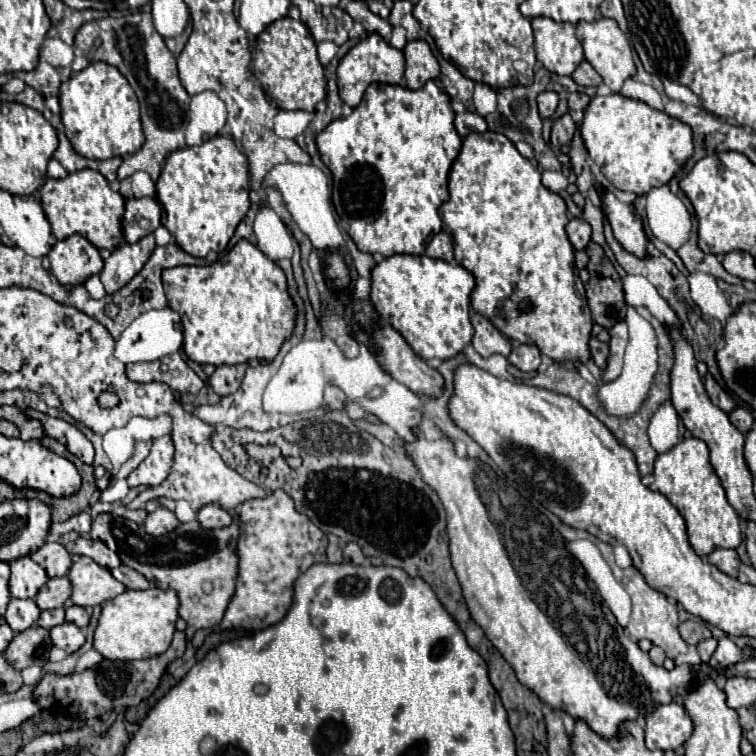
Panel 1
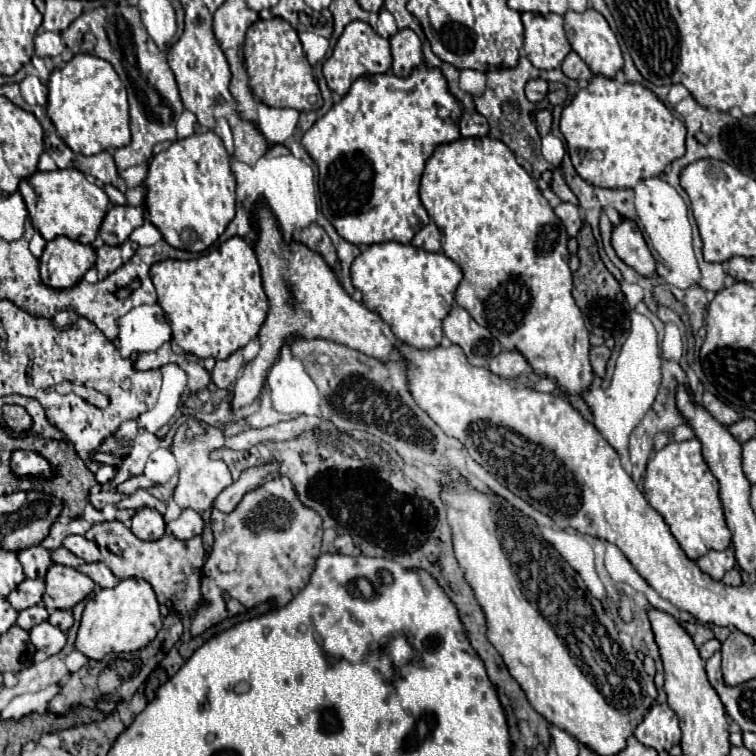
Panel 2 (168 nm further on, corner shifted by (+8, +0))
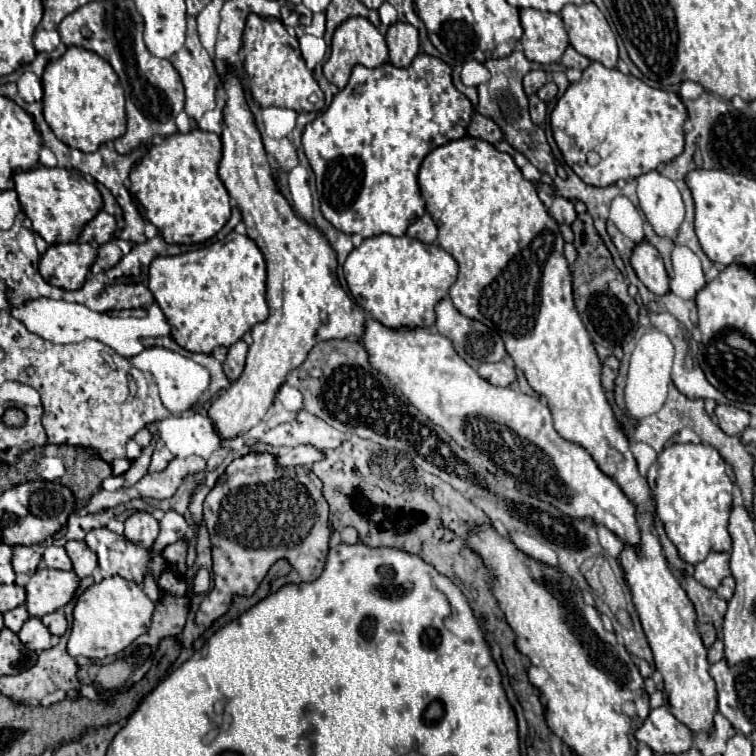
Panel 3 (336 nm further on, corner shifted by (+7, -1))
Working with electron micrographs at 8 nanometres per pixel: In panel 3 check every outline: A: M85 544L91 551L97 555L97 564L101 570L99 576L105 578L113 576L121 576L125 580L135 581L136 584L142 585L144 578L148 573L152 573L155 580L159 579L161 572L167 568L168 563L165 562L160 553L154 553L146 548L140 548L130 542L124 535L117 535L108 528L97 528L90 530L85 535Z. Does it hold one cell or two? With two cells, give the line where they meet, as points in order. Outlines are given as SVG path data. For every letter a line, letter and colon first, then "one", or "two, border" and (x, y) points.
A: one

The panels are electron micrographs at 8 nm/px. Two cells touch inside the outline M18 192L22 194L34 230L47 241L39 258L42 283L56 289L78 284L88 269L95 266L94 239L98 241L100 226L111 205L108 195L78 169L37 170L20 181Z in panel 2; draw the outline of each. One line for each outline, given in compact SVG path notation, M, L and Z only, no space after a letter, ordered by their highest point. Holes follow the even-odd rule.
M58 169L52 172L35 171L20 181L18 192L22 194L28 209L29 221L46 241L64 235L83 245L96 245L100 226L111 201L104 189L78 169Z
M64 235L47 241L39 258L42 283L56 289L78 284L88 269L95 266L95 248L96 245L83 245Z

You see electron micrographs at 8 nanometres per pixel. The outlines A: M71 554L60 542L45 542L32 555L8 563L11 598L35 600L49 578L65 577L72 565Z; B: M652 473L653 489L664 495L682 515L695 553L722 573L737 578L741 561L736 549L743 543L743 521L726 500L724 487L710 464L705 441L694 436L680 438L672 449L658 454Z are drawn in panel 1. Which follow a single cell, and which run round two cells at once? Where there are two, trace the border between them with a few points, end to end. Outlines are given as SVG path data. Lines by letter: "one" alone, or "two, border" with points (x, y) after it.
A: two, border (29, 555), (43, 569), (48, 578)
B: two, border (735, 550), (725, 547), (715, 548), (706, 558)

